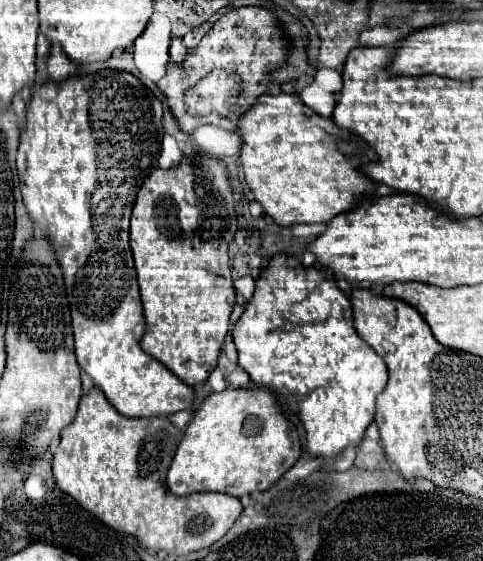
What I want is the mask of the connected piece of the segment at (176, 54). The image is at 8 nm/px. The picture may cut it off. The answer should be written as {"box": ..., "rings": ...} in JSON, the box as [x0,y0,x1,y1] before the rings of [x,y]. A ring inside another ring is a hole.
{"box":[170,38,186,62],"rings":[[[172,38],[170,42],[170,58],[172,62],[182,62],[186,56],[186,44],[182,38]]]}

